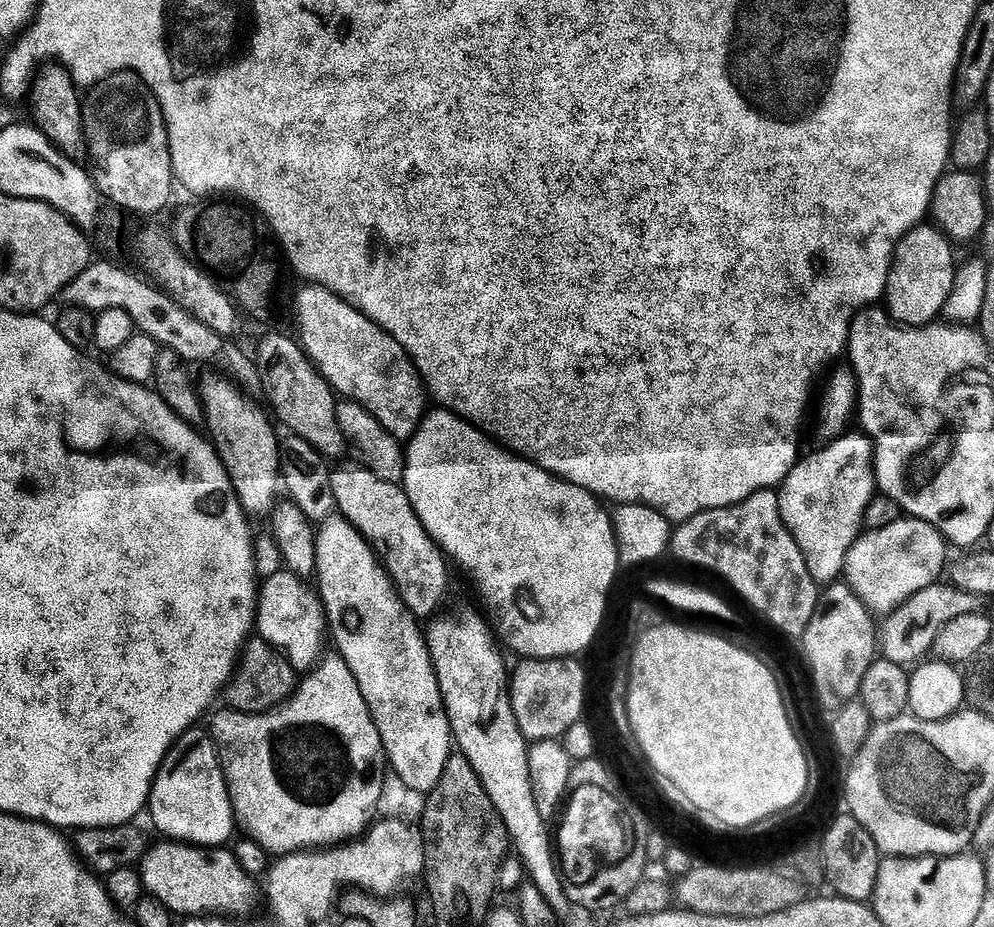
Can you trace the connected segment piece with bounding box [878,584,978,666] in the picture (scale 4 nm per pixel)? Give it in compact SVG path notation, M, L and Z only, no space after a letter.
M935 584L919 591L900 604L895 611L889 613L880 624L878 632L878 648L881 657L895 664L905 666L921 661L926 652L933 649L934 640L948 623L958 616L974 615L978 612L978 596L967 589L956 586Z

